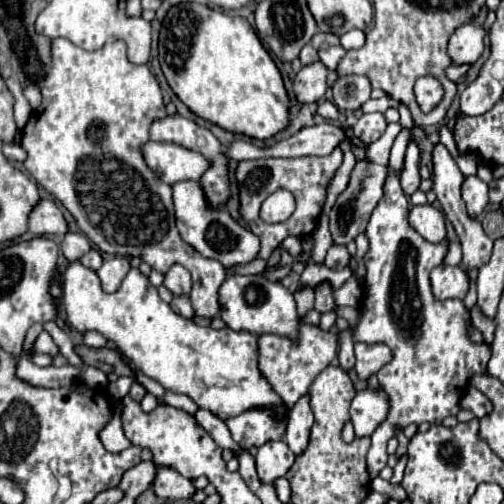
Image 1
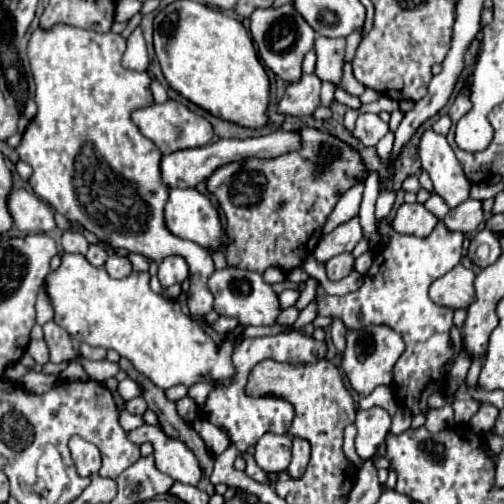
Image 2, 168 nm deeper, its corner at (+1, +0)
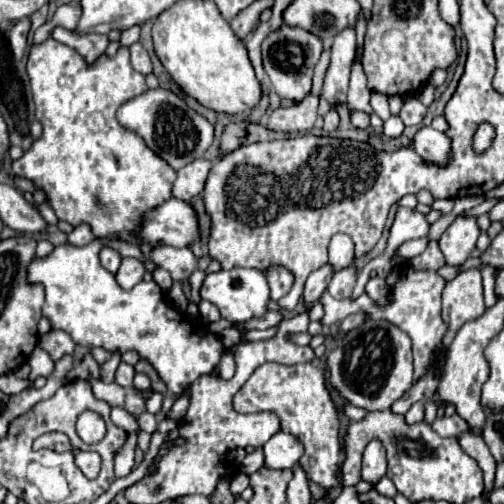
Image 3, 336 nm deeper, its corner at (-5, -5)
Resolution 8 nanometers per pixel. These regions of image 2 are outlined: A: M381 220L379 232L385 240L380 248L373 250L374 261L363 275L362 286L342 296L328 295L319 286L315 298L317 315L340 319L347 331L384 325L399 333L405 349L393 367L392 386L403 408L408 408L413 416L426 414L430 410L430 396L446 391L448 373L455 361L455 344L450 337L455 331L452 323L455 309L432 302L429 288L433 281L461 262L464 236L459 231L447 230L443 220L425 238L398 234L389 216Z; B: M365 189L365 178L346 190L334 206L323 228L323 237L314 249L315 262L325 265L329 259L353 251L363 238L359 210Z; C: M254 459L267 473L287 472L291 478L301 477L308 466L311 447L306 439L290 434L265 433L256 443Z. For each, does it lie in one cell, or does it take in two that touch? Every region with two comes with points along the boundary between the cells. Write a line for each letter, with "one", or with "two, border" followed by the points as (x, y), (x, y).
A: one
B: two, border (358, 216), (352, 216), (338, 224), (329, 233), (323, 234)
C: two, border (291, 436), (290, 461), (286, 467), (287, 471)

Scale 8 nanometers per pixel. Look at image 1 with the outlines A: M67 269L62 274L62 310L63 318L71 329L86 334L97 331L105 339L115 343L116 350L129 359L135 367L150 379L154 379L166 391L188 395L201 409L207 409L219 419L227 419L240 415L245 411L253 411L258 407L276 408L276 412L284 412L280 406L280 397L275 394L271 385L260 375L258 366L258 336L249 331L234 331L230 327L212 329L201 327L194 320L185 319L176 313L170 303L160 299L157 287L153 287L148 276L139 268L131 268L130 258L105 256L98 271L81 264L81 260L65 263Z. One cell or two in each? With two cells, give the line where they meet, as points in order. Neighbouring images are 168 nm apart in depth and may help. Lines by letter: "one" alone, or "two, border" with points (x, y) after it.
A: two, border (132, 268), (119, 283), (119, 286), (110, 292), (101, 287), (96, 271)

